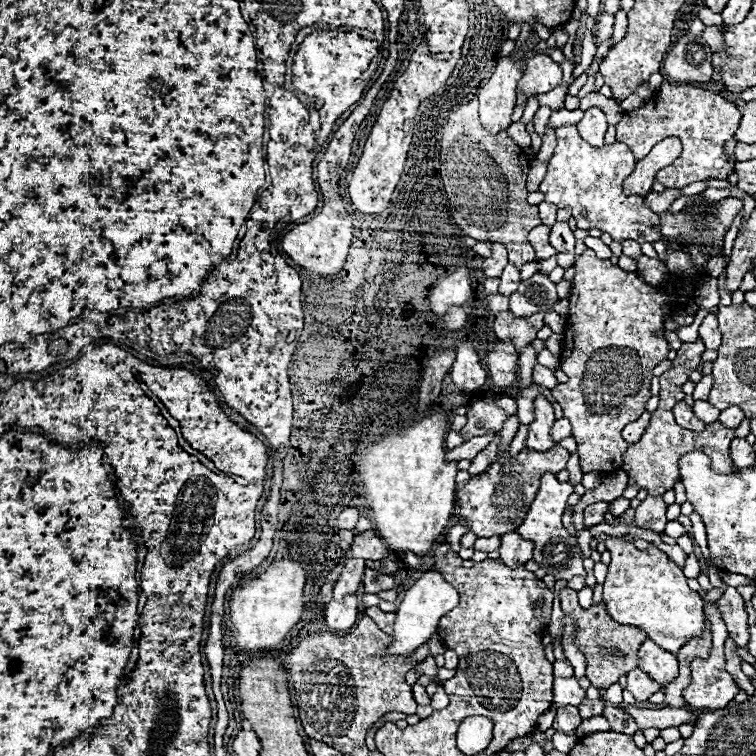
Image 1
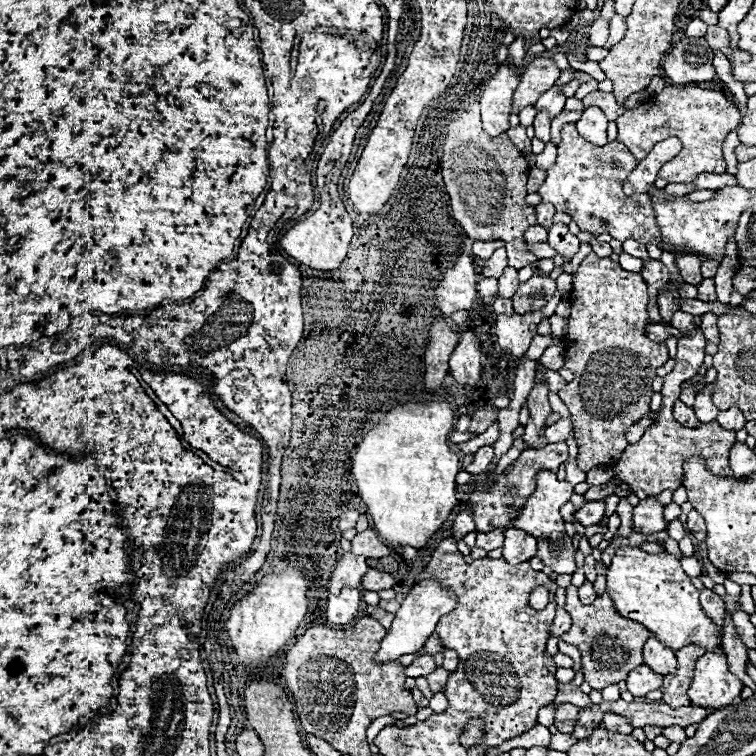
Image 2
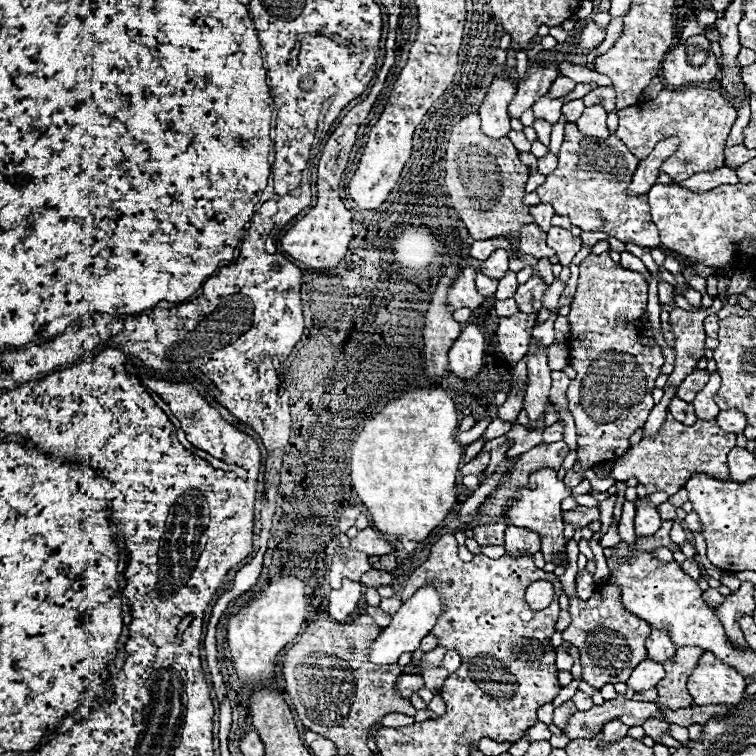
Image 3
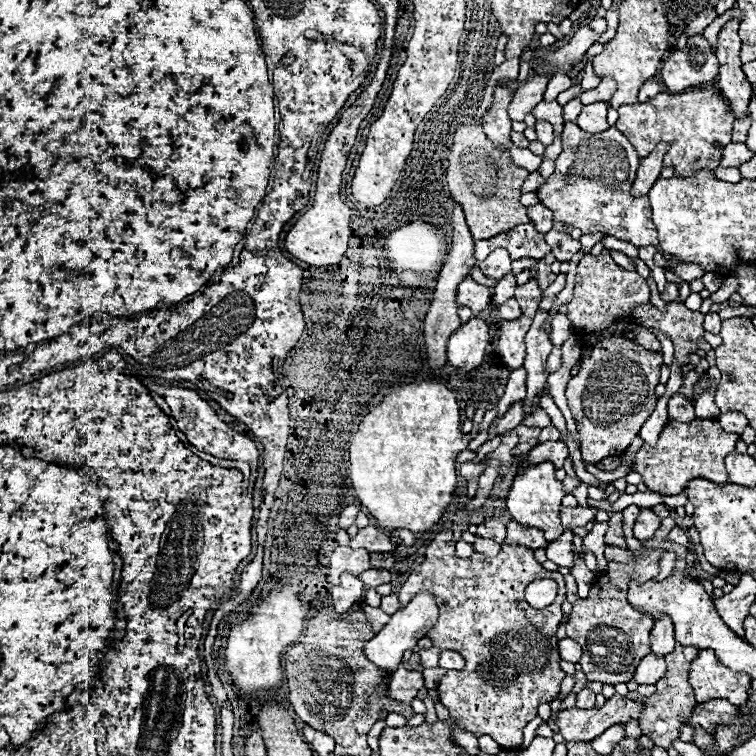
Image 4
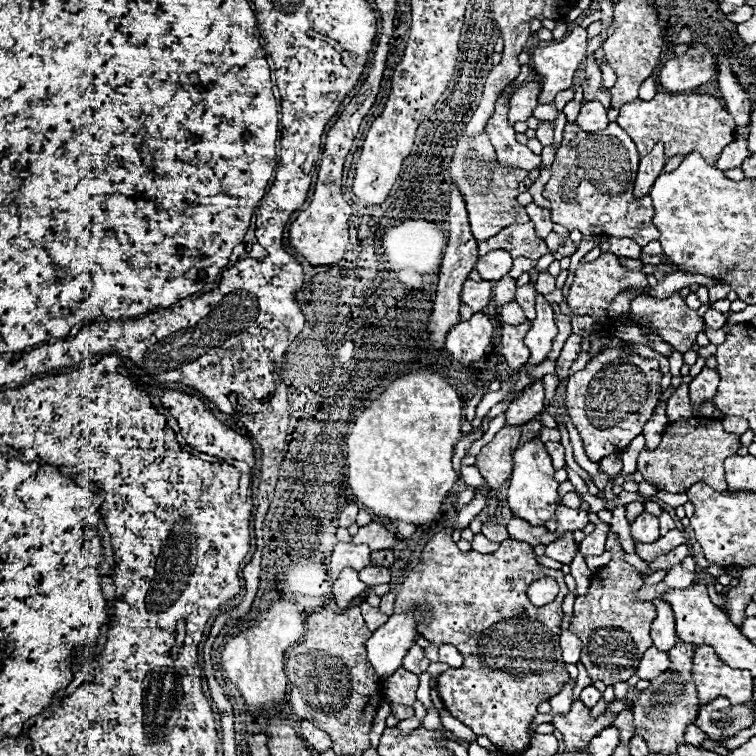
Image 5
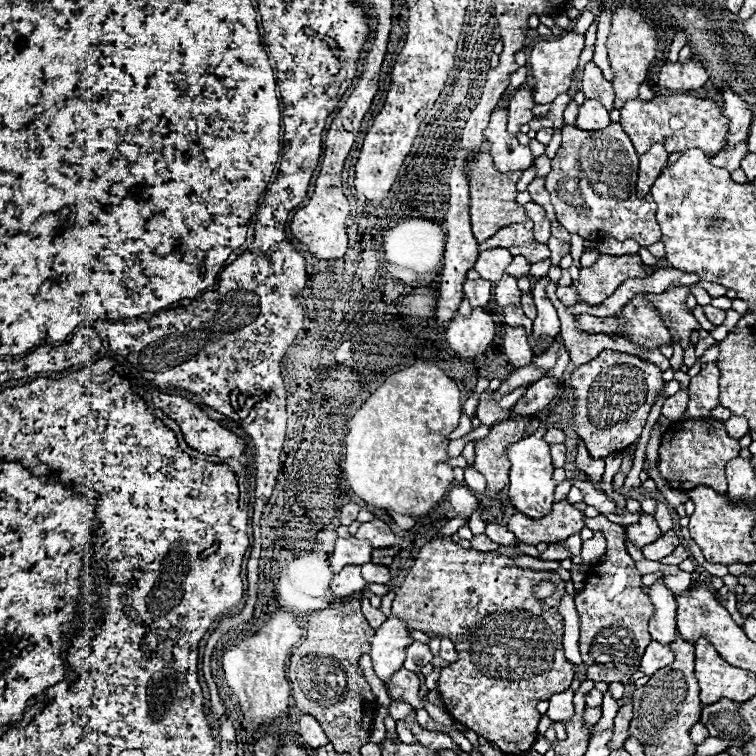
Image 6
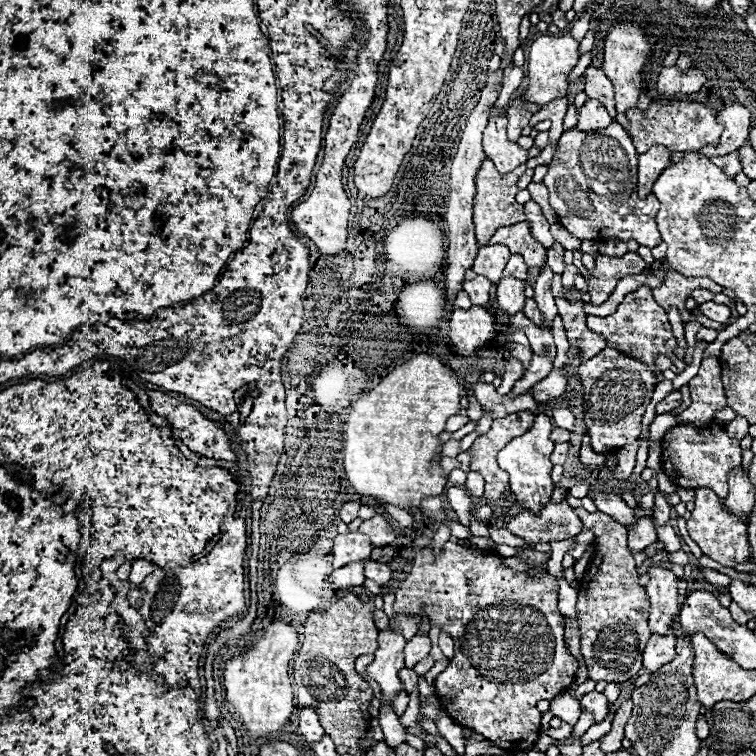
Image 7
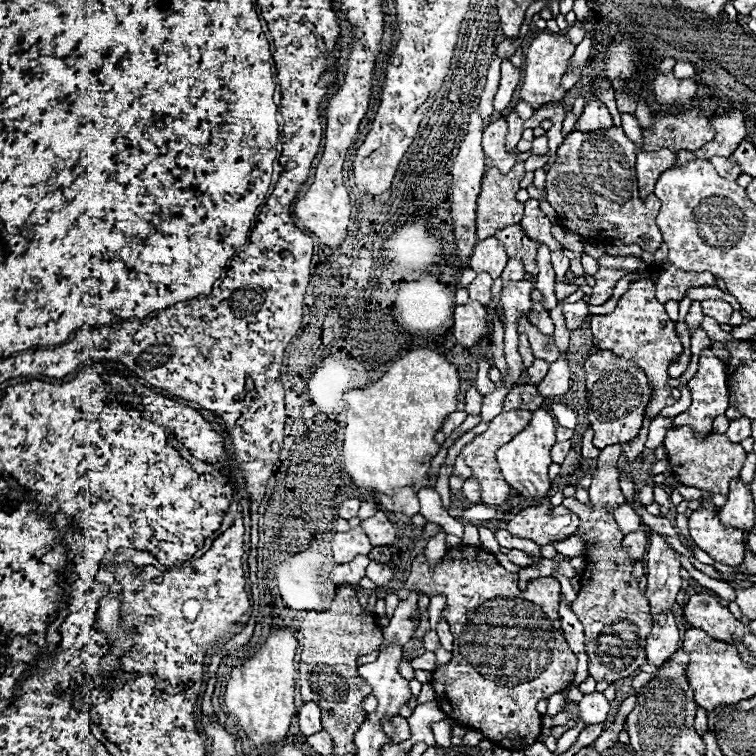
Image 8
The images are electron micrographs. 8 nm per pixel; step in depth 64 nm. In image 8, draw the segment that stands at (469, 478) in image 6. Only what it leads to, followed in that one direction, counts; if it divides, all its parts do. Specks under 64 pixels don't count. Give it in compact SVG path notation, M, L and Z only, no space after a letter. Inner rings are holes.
M470 476L466 482L464 482L464 486L462 486L462 496L466 498L466 500L470 500L470 502L480 502L480 484L478 484L478 480L474 478L474 476Z

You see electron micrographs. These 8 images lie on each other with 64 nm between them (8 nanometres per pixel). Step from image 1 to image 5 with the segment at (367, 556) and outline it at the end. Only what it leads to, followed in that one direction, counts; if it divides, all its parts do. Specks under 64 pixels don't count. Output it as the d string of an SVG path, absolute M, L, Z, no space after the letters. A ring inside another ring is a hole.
M368 524L359 528L357 534L352 538L354 544L368 544L370 550L388 550L394 546L394 534L388 532L380 524Z

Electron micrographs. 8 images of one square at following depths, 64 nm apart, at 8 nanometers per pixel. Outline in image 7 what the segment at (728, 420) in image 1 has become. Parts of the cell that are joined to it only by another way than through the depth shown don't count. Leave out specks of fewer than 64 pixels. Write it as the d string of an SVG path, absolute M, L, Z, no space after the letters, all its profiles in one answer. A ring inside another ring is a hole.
M736 416L734 420L730 420L728 424L726 424L726 432L728 432L728 436L730 438L734 438L734 440L742 440L746 434L748 434L748 420L746 418L742 418L742 416Z

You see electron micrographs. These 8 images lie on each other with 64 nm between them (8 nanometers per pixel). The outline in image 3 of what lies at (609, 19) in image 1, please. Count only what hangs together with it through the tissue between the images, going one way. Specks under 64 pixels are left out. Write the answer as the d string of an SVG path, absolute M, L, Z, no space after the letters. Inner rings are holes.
M590 22L590 24L582 30L578 50L590 50L590 48L596 48L596 46L602 44L604 38L606 38L606 30L604 30L602 26L598 26L596 22Z

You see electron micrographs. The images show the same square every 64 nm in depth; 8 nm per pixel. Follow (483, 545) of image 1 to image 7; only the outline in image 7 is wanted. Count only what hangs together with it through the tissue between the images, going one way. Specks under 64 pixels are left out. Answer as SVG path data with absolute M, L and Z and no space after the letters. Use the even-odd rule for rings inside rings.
M490 528L490 538L496 544L508 544L508 546L524 546L522 538L510 534L506 528Z

